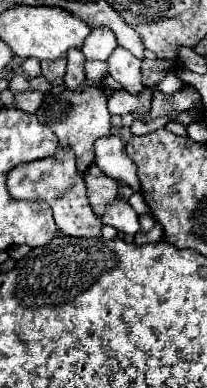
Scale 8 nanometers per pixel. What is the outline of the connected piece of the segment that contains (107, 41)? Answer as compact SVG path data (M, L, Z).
M94 28L82 48L82 54L86 56L86 60L108 60L108 56L112 54L112 50L116 48L116 38L112 34L112 30L108 28Z

